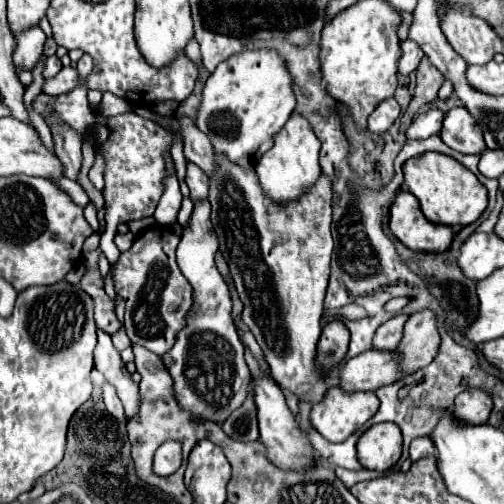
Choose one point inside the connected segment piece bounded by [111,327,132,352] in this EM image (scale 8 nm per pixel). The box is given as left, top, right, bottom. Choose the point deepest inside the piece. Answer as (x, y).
(120, 340)

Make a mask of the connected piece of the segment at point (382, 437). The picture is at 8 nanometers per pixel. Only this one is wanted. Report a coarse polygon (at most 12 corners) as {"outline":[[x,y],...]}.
{"outline":[[378,423],[356,445],[362,467],[388,471],[402,455],[396,423]]}

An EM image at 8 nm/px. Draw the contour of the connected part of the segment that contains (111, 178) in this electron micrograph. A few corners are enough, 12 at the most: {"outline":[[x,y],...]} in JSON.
{"outline":[[86,83],[38,95],[44,119],[104,159],[108,263],[116,227],[154,215],[172,133],[134,111],[104,117]]}

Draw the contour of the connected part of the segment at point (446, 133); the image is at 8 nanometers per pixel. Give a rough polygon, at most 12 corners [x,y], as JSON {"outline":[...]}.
{"outline":[[464,107],[446,113],[440,137],[450,149],[480,155],[486,143]]}

